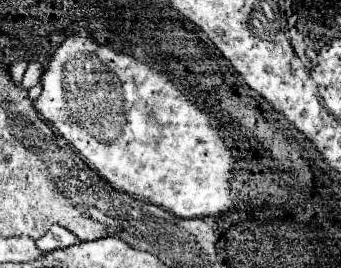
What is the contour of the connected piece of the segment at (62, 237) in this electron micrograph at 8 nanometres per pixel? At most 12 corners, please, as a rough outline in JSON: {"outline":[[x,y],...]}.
{"outline":[[51,226],[35,240],[37,248],[51,252],[77,242],[63,226]]}

